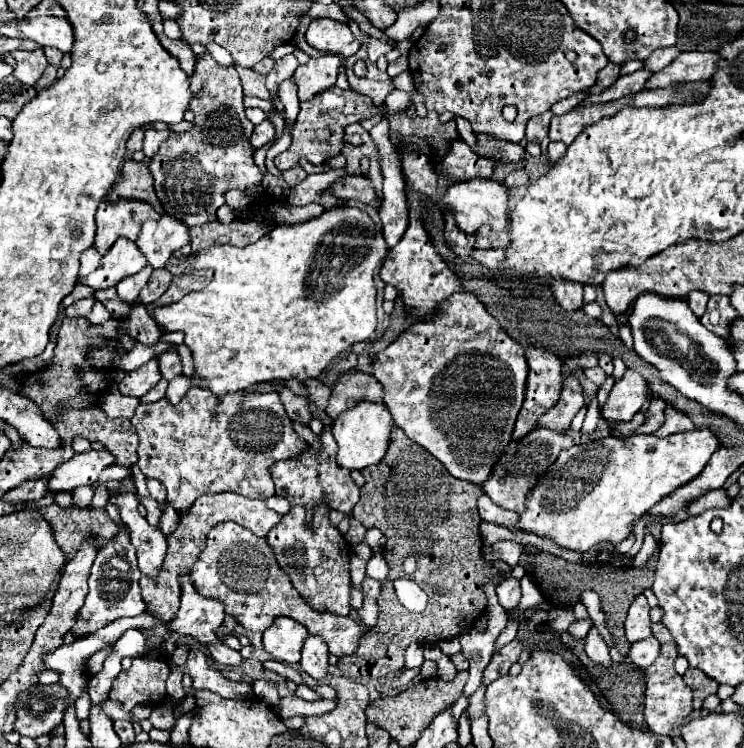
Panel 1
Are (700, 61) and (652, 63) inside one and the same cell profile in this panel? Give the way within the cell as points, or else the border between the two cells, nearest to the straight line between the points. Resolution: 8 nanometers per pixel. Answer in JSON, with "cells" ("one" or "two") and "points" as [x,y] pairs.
{"cells":"two","points":[[652,74],[663,70],[681,52]]}

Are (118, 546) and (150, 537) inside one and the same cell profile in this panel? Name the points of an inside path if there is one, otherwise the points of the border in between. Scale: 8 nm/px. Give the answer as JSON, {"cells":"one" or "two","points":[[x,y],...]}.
{"cells":"two","points":[[121,517],[121,521],[124,521],[124,524],[129,528],[130,541],[133,549],[136,551],[137,565],[140,569]]}

